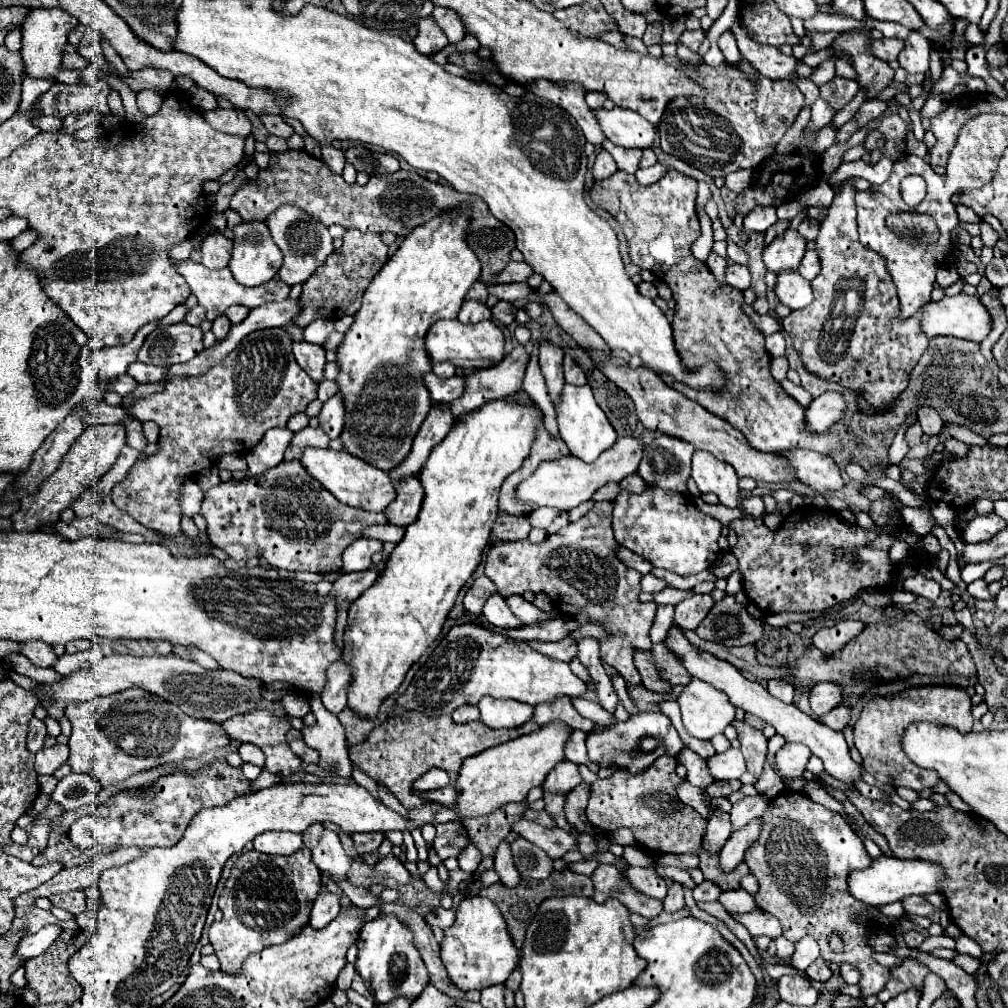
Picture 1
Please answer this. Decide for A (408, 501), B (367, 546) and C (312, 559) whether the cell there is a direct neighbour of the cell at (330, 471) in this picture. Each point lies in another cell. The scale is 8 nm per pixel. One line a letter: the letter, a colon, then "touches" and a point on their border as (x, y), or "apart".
A: touches (393, 499)
B: apart
C: touches (333, 494)

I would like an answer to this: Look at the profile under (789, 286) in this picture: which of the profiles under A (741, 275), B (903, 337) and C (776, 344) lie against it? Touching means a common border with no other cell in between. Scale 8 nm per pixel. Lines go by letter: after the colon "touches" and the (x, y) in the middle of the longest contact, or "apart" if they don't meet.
A: apart
B: touches (809, 301)
C: apart

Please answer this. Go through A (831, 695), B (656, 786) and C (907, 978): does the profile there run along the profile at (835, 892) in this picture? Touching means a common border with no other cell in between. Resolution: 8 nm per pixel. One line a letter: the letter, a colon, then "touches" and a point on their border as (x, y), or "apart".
A: apart
B: touches (747, 866)
C: touches (885, 983)

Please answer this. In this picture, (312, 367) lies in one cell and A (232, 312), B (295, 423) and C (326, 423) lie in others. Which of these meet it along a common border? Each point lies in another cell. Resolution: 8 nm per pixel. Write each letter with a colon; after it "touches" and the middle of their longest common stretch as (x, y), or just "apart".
A: apart
B: apart
C: apart

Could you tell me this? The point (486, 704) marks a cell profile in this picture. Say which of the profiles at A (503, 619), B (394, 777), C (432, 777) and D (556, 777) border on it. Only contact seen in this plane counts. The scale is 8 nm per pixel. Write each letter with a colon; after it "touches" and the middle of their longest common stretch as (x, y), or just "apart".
A: apart
B: touches (502, 727)
C: apart
D: apart

